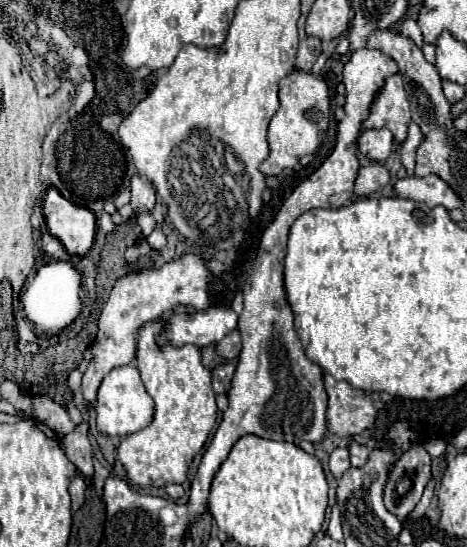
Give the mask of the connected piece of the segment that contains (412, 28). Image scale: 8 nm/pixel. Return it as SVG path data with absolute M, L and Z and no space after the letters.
M405 18L405 20L403 20L401 34L403 34L405 38L411 38L411 40L415 42L415 46L417 46L417 48L421 48L421 46L425 44L425 42L423 42L423 36L421 36L421 30L417 28L417 22L415 22L415 20L411 20L411 18Z

